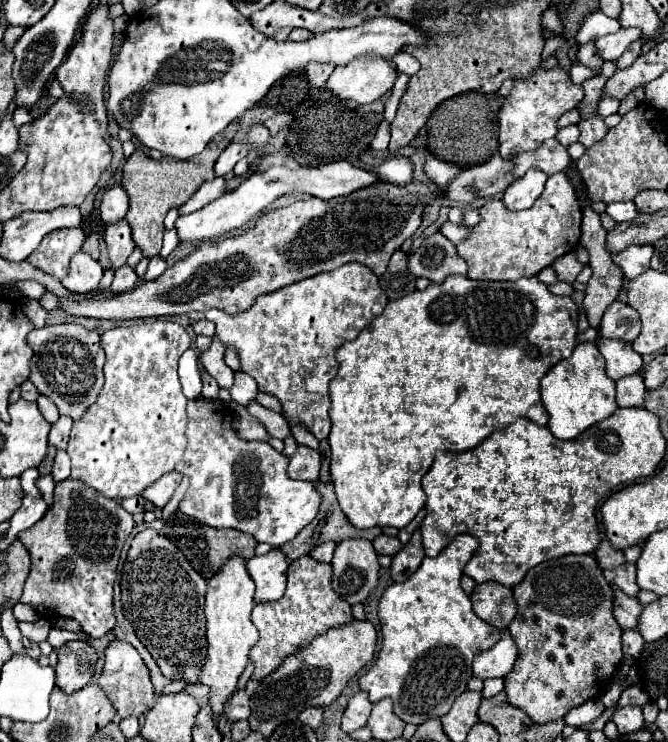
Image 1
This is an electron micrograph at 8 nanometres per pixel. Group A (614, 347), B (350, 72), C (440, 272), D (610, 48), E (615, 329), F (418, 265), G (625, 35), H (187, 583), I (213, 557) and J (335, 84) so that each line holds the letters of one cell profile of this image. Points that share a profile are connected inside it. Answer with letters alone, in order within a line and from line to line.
A
B J
C F
D G
E
H
I

